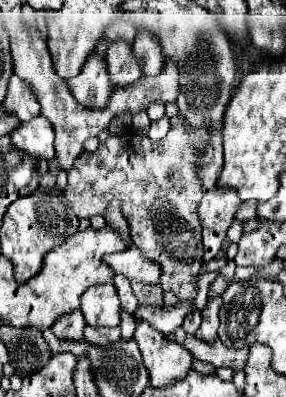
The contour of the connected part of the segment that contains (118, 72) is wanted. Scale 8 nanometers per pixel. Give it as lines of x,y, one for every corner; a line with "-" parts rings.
125,42
109,44
105,58
113,86
129,86
143,76
137,58
133,58
133,46
125,46

